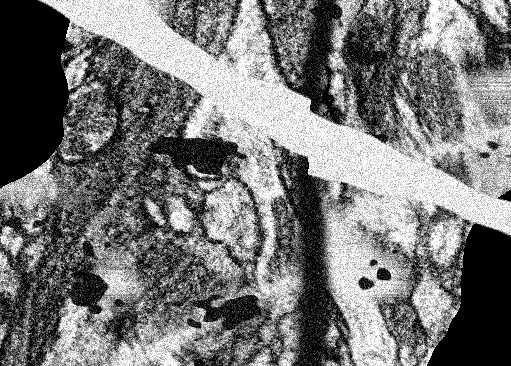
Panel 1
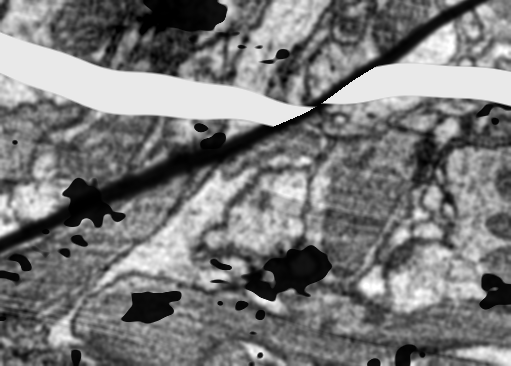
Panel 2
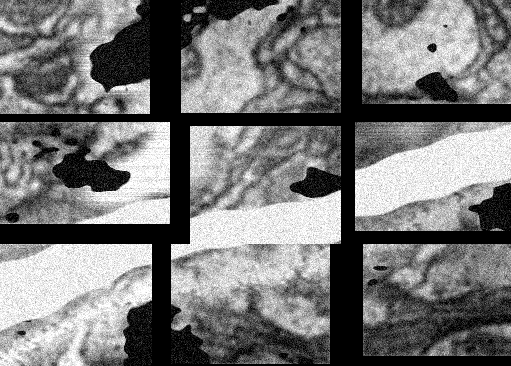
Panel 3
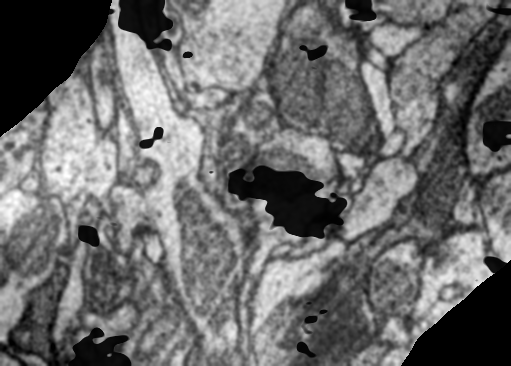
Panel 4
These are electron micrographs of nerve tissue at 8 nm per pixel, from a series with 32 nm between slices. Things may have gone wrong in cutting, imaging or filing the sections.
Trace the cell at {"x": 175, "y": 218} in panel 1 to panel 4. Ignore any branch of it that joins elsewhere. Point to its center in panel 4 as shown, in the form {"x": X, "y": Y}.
{"x": 352, "y": 164}

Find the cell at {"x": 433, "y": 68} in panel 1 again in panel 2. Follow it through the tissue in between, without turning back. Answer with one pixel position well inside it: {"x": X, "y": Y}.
{"x": 70, "y": 15}

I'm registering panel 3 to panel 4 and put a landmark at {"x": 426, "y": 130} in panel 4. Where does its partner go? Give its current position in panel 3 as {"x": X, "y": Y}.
{"x": 429, "y": 298}

